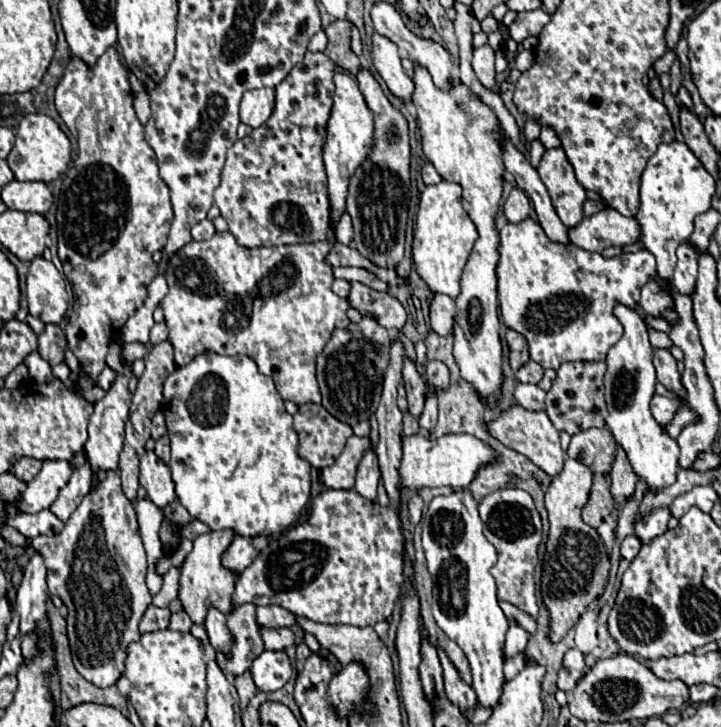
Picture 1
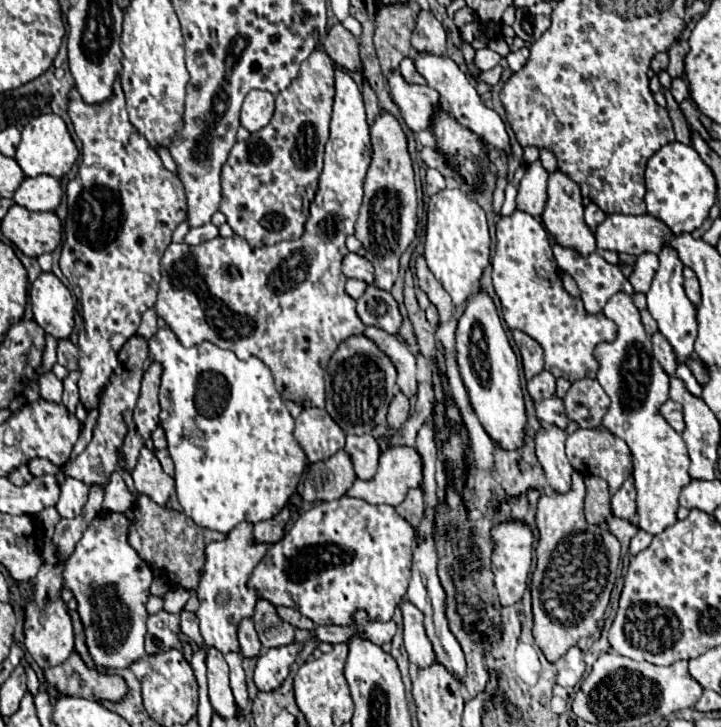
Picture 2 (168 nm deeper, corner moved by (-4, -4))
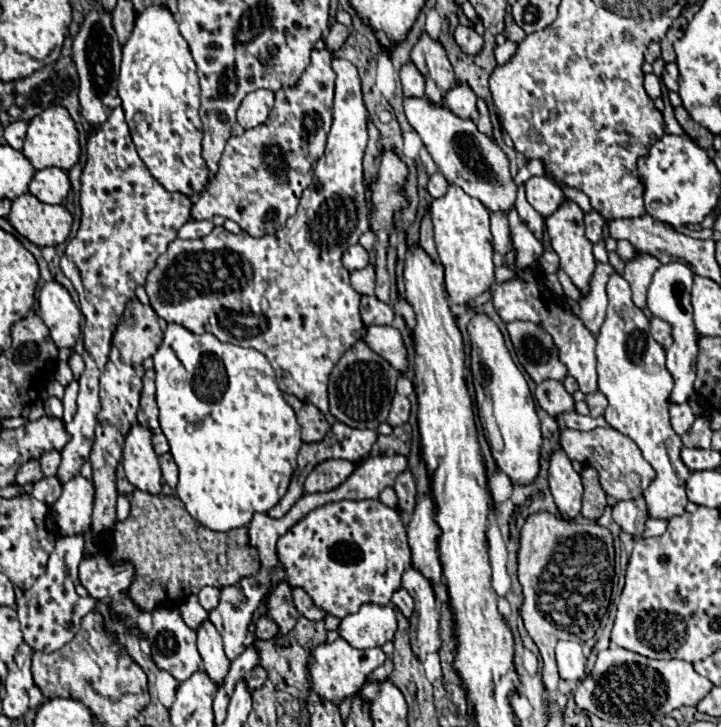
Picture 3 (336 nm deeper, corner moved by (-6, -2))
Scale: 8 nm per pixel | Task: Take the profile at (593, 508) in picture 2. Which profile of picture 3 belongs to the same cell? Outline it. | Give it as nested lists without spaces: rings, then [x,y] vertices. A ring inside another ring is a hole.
[[[585,466],[583,472],[581,472],[581,478],[583,478],[583,486],[585,486],[585,494],[583,494],[583,510],[581,514],[589,520],[597,520],[603,510],[605,510],[605,492],[599,484],[599,478],[597,478],[597,472],[595,468],[591,466]]]

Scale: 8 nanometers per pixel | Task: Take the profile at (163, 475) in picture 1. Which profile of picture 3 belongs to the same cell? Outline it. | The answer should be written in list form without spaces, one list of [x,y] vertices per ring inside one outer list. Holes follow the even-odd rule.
[[[139,422],[131,424],[131,430],[123,444],[123,468],[127,480],[149,494],[161,492],[161,468],[159,458],[151,448],[151,430]]]

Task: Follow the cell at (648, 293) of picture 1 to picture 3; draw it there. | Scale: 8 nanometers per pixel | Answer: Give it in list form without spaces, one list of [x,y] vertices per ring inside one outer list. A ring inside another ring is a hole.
[[[617,240],[617,250],[615,250],[615,252],[617,252],[625,262],[635,256],[635,248],[633,248],[633,244],[631,244],[629,240]]]

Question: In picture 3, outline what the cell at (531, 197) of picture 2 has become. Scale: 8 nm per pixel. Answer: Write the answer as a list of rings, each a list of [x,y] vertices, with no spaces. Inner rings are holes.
[[[533,176],[525,182],[525,192],[527,192],[527,200],[529,204],[541,212],[543,218],[551,216],[563,202],[565,202],[565,194],[563,190],[549,178],[545,176]]]

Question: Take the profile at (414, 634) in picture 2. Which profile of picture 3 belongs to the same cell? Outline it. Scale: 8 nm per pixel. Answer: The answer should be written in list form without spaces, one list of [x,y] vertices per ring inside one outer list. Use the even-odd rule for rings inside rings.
[[[399,588],[397,592],[393,592],[393,596],[391,596],[391,602],[409,618],[411,616],[411,612],[413,612],[413,600],[411,600],[411,596],[409,596],[409,592],[405,590],[405,588]]]

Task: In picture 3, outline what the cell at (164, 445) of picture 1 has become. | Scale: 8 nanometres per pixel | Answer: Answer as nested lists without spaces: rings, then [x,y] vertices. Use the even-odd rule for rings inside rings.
[[[163,454],[159,458],[159,464],[161,464],[161,470],[163,470],[163,480],[175,490],[175,486],[177,486],[177,464],[173,462],[173,456]]]

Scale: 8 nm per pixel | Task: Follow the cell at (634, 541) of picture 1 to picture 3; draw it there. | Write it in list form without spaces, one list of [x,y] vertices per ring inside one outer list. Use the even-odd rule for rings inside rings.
[[[649,518],[647,520],[647,528],[645,528],[645,538],[651,538],[651,536],[661,536],[667,528],[667,520],[661,520],[661,518]]]

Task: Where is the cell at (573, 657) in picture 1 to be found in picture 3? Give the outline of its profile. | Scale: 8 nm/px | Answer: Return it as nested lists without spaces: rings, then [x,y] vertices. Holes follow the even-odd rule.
[[[559,642],[555,648],[559,676],[567,682],[579,682],[585,676],[585,654],[579,642]]]

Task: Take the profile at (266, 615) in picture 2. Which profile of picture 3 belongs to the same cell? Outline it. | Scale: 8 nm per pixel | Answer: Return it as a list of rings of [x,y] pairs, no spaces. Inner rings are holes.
[[[281,582],[269,596],[269,612],[267,612],[277,624],[279,624],[279,632],[289,632],[297,618],[299,612],[291,600],[291,586],[287,582]]]

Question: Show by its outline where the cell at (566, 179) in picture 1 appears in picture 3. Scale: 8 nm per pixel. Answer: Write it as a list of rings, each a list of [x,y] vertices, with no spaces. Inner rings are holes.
[[[567,200],[565,204],[561,204],[561,208],[555,214],[545,218],[545,226],[547,226],[549,240],[551,240],[551,248],[559,256],[561,270],[571,278],[571,282],[577,286],[581,296],[585,296],[589,292],[589,282],[591,282],[591,276],[595,272],[595,258],[593,258],[593,252],[591,252],[593,244],[585,236],[583,210],[575,202]]]

